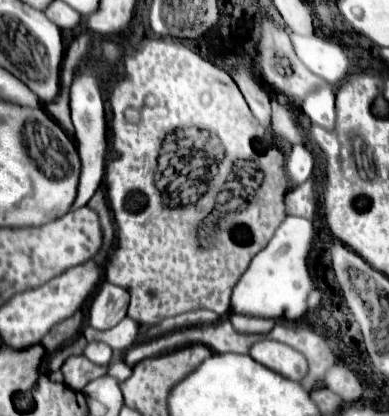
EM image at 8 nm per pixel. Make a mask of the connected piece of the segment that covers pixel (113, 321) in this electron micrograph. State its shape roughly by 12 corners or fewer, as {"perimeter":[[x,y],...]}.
{"perimeter":[[102,282],[93,295],[88,322],[114,328],[124,316],[129,293]]}

